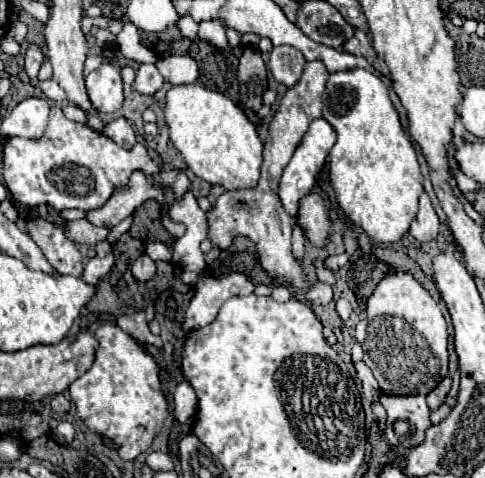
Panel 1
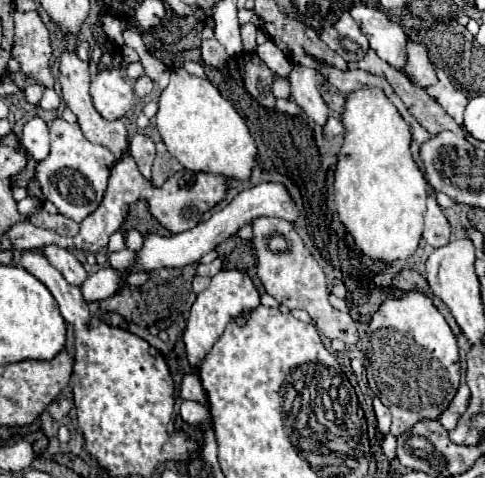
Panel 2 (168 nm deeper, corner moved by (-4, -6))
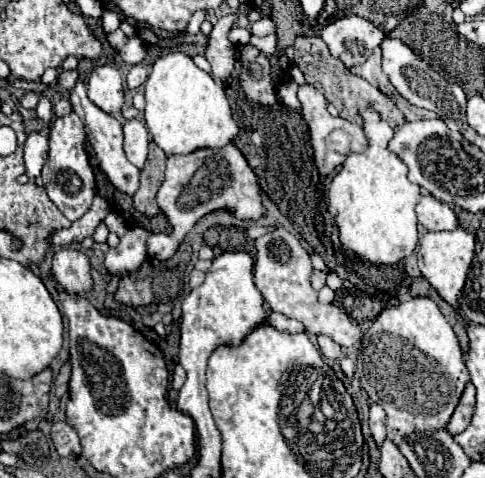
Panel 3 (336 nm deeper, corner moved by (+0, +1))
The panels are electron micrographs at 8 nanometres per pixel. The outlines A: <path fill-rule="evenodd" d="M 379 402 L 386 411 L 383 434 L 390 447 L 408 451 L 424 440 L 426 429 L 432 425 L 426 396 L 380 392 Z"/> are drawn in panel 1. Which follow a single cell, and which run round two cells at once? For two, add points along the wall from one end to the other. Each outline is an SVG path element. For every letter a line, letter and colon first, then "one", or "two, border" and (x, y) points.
A: one

